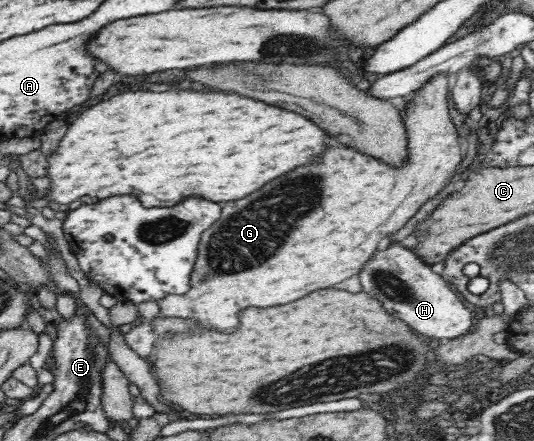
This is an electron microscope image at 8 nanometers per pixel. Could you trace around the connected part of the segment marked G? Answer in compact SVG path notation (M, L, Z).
M446 73L437 74L412 97L406 98L407 104L401 111L408 139L408 160L404 166L392 168L386 162L348 146L326 146L316 162L298 166L286 176L248 194L248 198L222 202L221 218L201 234L188 292L168 294L158 300L160 316L196 318L206 328L232 332L238 326L238 312L248 306L266 308L294 302L314 290L328 288L358 274L389 236L404 227L421 206L444 188L462 162L460 150L464 145L458 143L461 130L452 122L448 105L452 81Z

